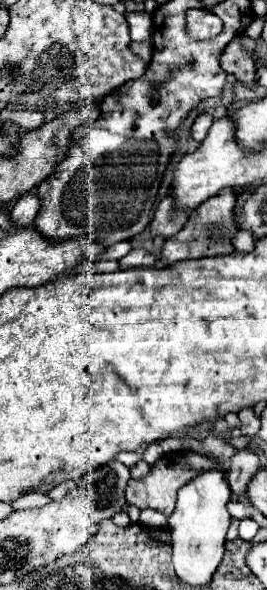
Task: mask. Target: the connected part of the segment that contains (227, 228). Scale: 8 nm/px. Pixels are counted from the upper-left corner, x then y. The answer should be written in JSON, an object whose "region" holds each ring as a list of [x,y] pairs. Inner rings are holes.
{"region":[[[224,189],[222,193],[218,193],[218,197],[212,197],[210,201],[204,201],[198,209],[194,209],[186,225],[174,237],[166,239],[160,259],[162,265],[172,265],[174,261],[184,261],[184,259],[200,259],[200,257],[232,253],[234,249],[230,245],[230,239],[236,233],[232,219],[234,203],[236,203],[236,193],[232,189]]]}

